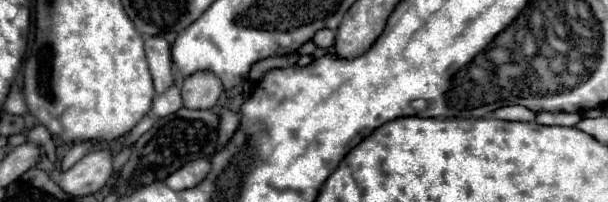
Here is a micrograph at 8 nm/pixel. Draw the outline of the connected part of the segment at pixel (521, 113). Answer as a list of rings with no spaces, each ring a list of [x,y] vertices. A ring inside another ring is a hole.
[[[520,105],[500,107],[492,113],[492,117],[502,119],[502,121],[534,121],[534,113],[526,107],[520,107]]]

